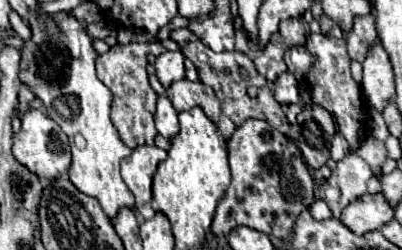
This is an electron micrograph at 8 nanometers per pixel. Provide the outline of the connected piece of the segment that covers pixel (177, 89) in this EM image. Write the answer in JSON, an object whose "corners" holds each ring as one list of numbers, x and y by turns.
{"corners":[[182,80,182,82,174,82,174,86,170,86,166,96,170,98,176,112,186,112,186,110,198,106,198,108,204,110,204,114,214,124,218,124,220,102,218,102,214,90,210,90,210,86,204,86,202,82]]}

